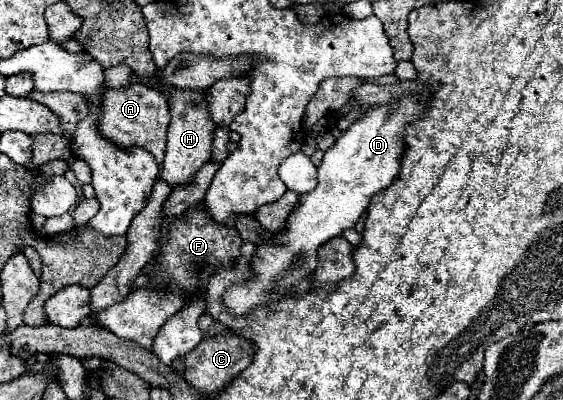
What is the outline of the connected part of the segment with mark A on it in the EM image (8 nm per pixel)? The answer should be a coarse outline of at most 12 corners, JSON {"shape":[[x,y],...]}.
{"shape":[[108,88],[98,132],[158,164],[170,112],[160,90]]}

